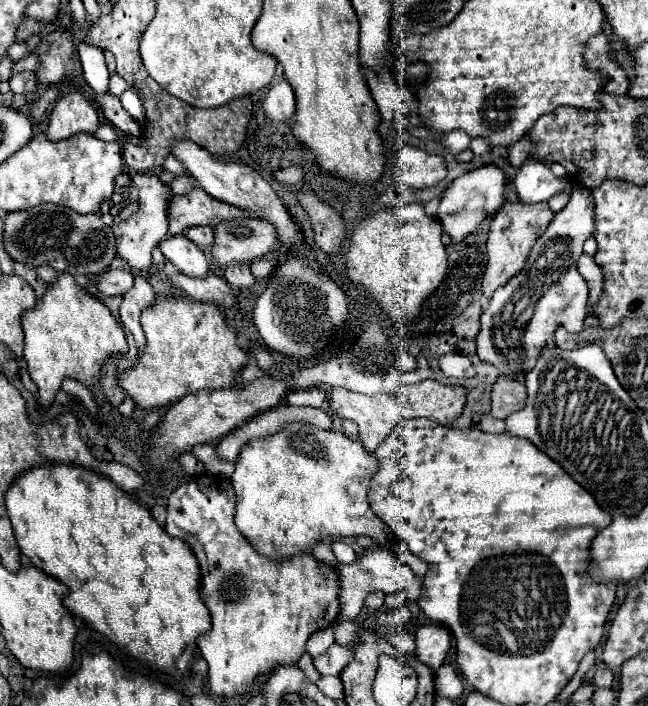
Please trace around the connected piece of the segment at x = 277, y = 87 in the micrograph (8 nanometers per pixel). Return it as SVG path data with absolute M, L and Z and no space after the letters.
M278 80L268 88L266 98L262 102L262 110L270 124L280 124L294 116L296 98L286 80Z

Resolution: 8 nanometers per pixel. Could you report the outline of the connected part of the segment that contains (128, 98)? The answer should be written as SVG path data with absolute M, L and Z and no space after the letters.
M126 90L126 92L122 94L120 102L122 102L124 110L126 110L134 120L138 120L138 122L146 122L144 106L142 106L142 102L140 102L140 98L138 98L138 94L136 94L134 90Z

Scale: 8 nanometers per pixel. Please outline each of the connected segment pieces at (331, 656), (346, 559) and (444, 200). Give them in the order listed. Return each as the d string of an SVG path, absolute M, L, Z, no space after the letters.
M340 644L330 646L322 656L314 658L314 668L322 674L322 676L340 676L340 672L344 670L344 666L352 660L352 652L350 648L344 648Z
M332 542L332 552L340 564L352 564L356 560L354 550L344 542Z
M484 166L484 168L470 170L470 172L462 174L460 178L456 178L442 192L440 206L438 206L438 212L434 214L434 218L442 224L444 232L452 238L452 242L460 242L470 232L474 232L482 224L484 218L492 216L504 204L506 184L508 182L504 182L504 172L496 166Z

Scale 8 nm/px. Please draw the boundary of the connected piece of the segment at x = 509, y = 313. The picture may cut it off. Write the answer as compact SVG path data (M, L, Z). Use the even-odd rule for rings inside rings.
M580 188L574 190L568 204L576 206L566 206L554 216L552 224L532 248L522 274L512 278L508 286L496 290L488 308L482 312L482 330L476 338L478 358L496 366L502 376L514 378L528 374L528 370L536 366L540 352L552 340L556 328L564 328L570 334L584 330L584 320L588 316L588 286L576 270L576 260L582 254L582 244L594 234L592 196L586 188ZM550 228L556 240L550 240Z

